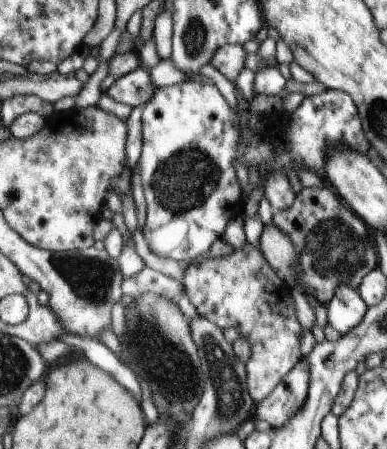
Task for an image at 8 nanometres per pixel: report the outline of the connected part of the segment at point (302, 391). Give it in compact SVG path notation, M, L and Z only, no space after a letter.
M303 357L300 365L293 366L281 385L264 402L257 404L256 419L269 422L273 431L281 431L304 408L308 397L308 382L309 366L307 358Z

